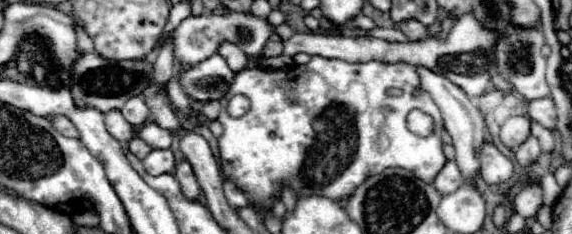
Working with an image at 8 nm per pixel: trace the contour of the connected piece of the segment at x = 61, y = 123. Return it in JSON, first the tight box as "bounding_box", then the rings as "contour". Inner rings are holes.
{"bounding_box":[50,116,78,138],"contour":[[[50,116],[50,122],[52,122],[54,128],[58,128],[58,132],[62,132],[64,136],[78,138],[78,130],[74,128],[74,124],[72,124],[66,116]]]}

